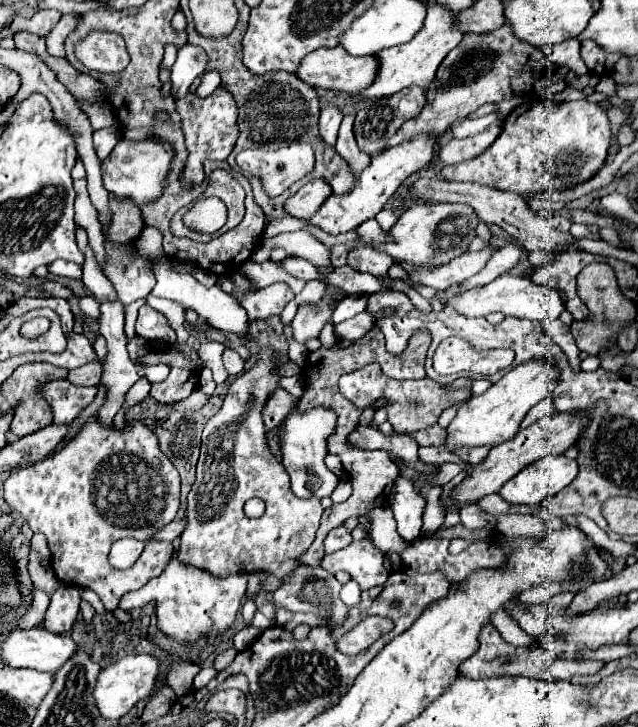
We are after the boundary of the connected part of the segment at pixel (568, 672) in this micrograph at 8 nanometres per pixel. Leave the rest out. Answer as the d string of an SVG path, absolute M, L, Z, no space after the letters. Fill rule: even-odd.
M555 659L555 661L551 661L551 665L547 665L547 673L553 679L571 679L573 675L595 673L601 667L603 667L603 663L599 663L599 661L579 663L579 661L561 661L561 659Z

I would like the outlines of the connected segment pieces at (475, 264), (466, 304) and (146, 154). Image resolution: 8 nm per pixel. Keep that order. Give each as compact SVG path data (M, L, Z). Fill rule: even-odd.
M485 247L475 253L465 253L457 259L453 259L449 265L441 265L437 269L421 269L411 273L411 281L415 283L425 283L433 287L435 291L445 291L449 287L455 287L469 277L477 275L489 261L489 257L497 251L497 247Z
M501 275L495 281L491 281L489 285L477 287L477 289L469 289L461 295L455 295L451 299L445 301L445 305L451 305L457 313L463 313L465 317L485 317L491 311L501 311L505 313L505 299L507 299L507 315L511 317L519 317L519 319L533 319L533 321L545 321L545 319L557 319L565 305L559 297L559 293L551 287L537 287L537 283L533 283L531 279L523 279L523 277L511 277L511 275Z
M157 137L147 139L147 141L129 141L121 139L111 155L101 161L101 171L103 171L103 185L107 191L113 191L117 197L131 197L137 205L155 201L161 193L163 177L169 171L171 163L171 153L173 149L169 145L163 145Z

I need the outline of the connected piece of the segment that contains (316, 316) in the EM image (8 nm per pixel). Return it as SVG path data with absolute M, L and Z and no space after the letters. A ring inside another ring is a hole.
M329 291L325 293L321 305L317 311L301 305L297 315L295 315L295 333L293 333L293 339L299 341L299 343L305 343L307 339L313 339L313 337L319 337L325 321L331 317L331 309L329 309Z

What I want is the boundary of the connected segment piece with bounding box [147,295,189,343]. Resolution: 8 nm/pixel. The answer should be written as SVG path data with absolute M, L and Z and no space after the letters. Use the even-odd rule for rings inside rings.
M149 295L149 297L147 297L147 305L151 305L151 307L157 309L157 311L161 311L161 313L169 319L171 327L177 331L177 343L185 343L185 341L187 341L189 333L183 329L183 323L185 323L183 305L173 303L173 301L167 301L167 299L157 299L155 295Z

